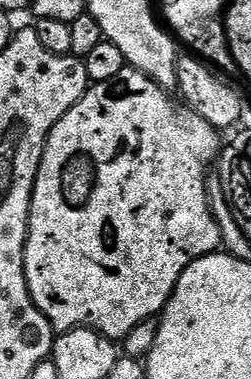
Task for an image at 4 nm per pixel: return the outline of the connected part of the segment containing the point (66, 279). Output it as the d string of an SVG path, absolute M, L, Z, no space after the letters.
M126 68L114 76L114 80L93 82L86 93L54 124L44 146L44 155L38 168L38 176L32 193L32 211L28 217L28 239L24 245L24 275L28 281L28 291L32 302L46 316L53 331L78 330L87 328L104 334L107 338L121 340L131 330L136 330L147 318L155 319L170 300L172 290L178 284L182 272L194 264L194 260L205 258L207 254L221 249L220 229L212 215L208 203L206 184L210 171L208 162L215 163L222 150L221 131L215 130L202 116L183 105L176 106L177 99L171 98L169 91L150 80L142 72Z

